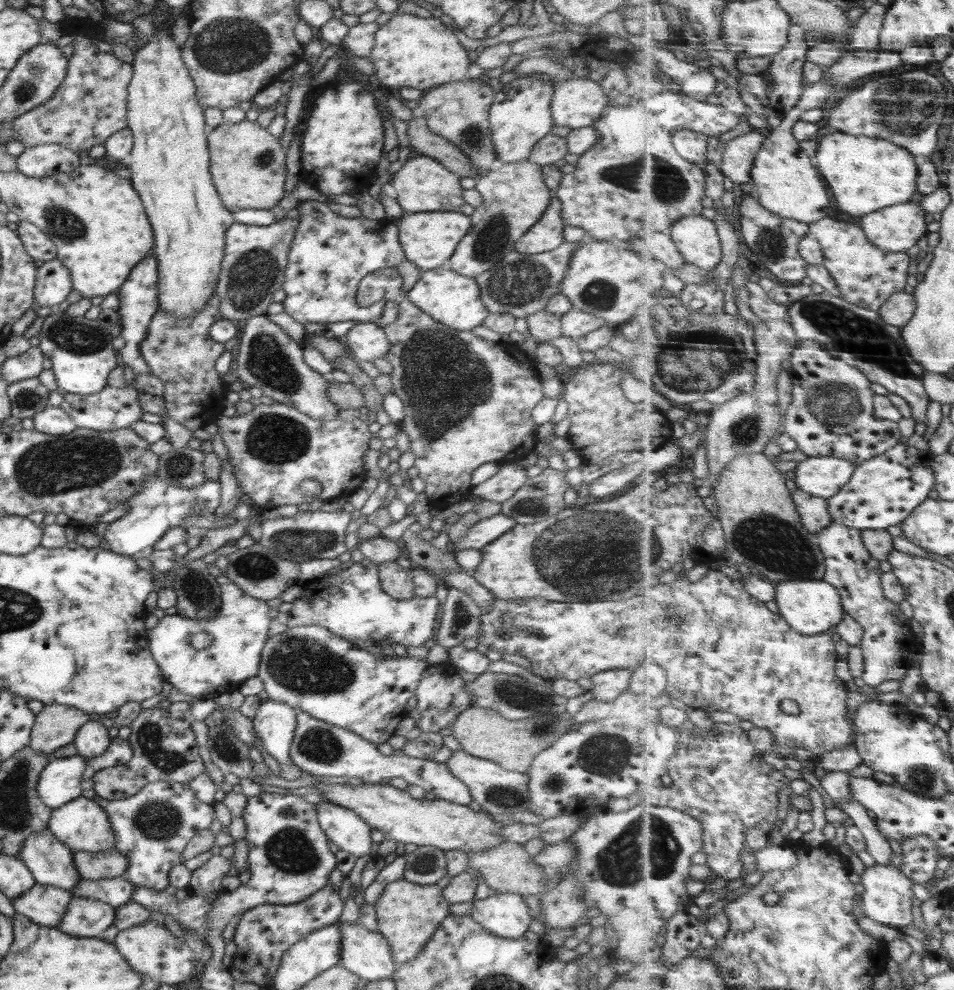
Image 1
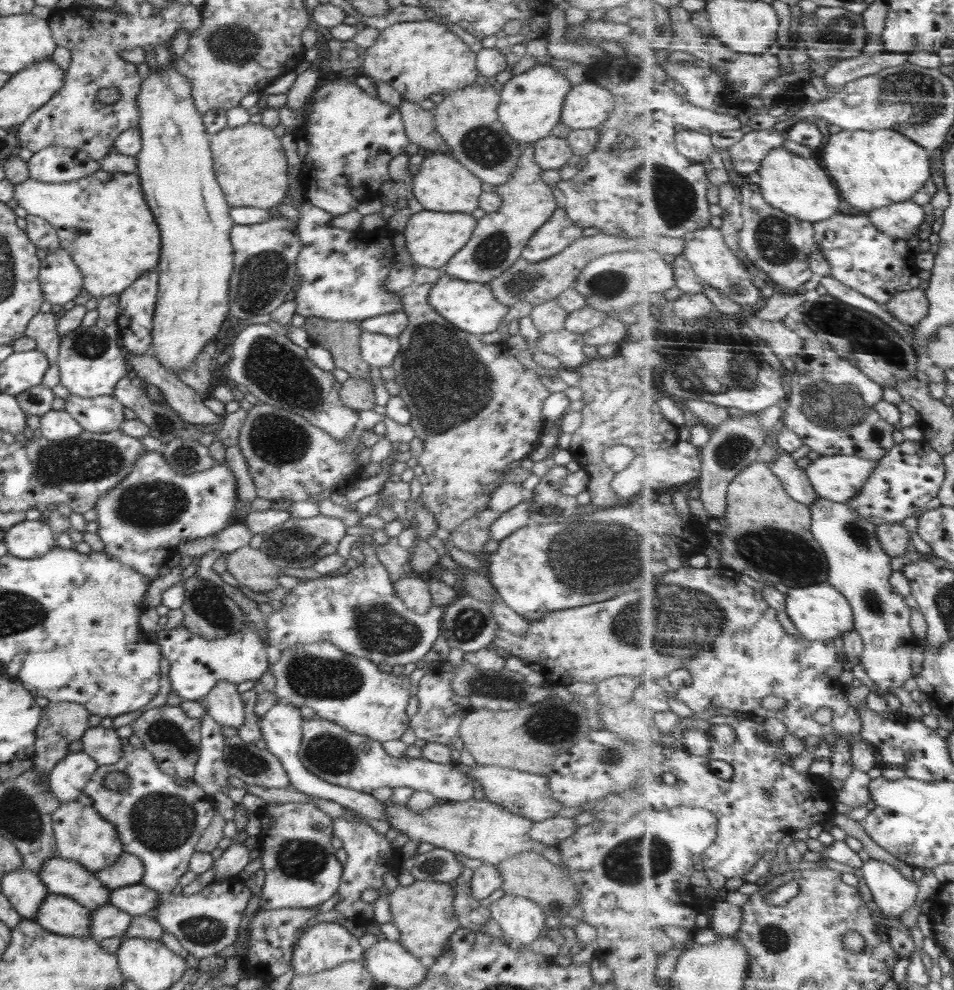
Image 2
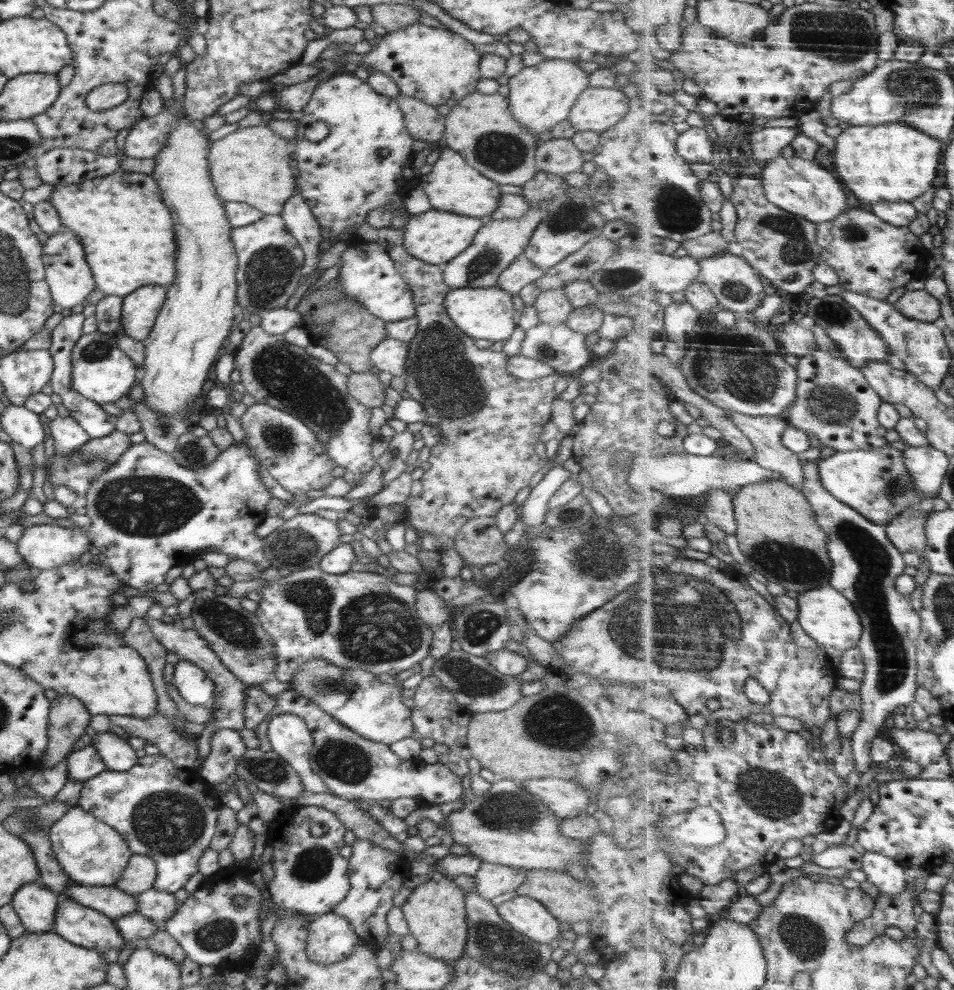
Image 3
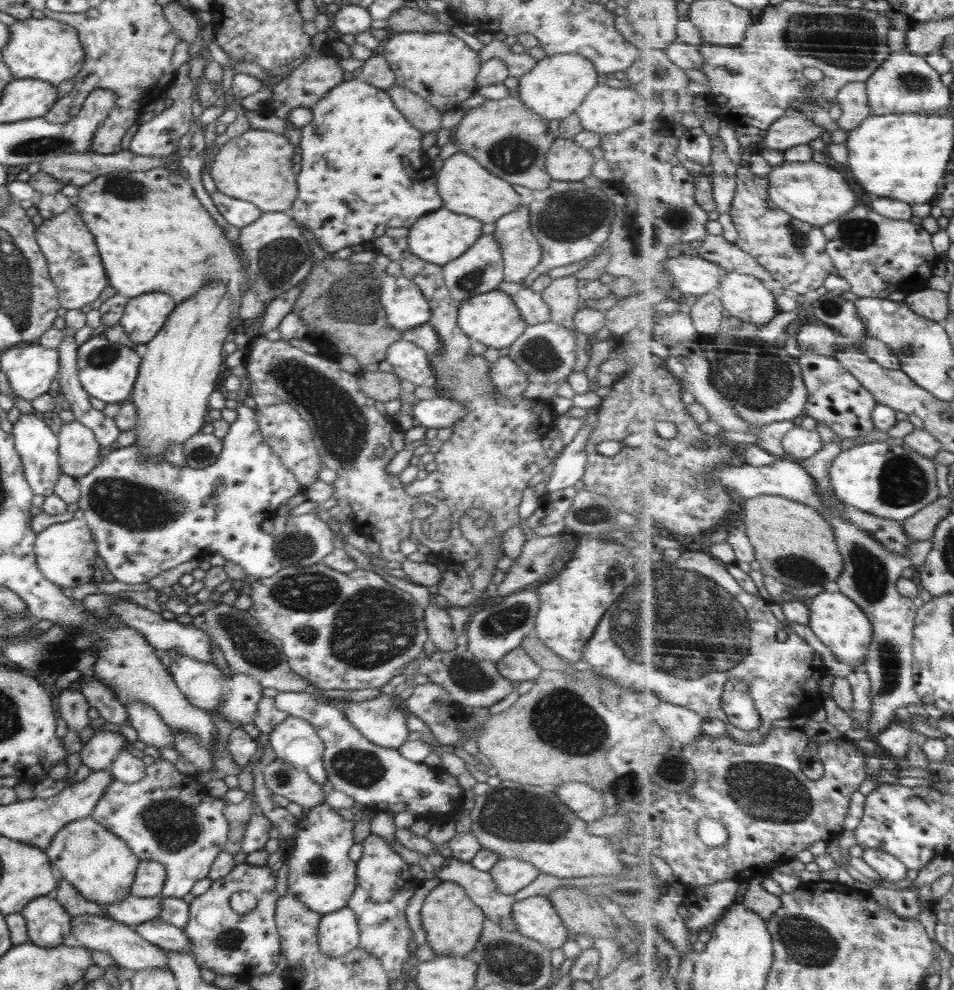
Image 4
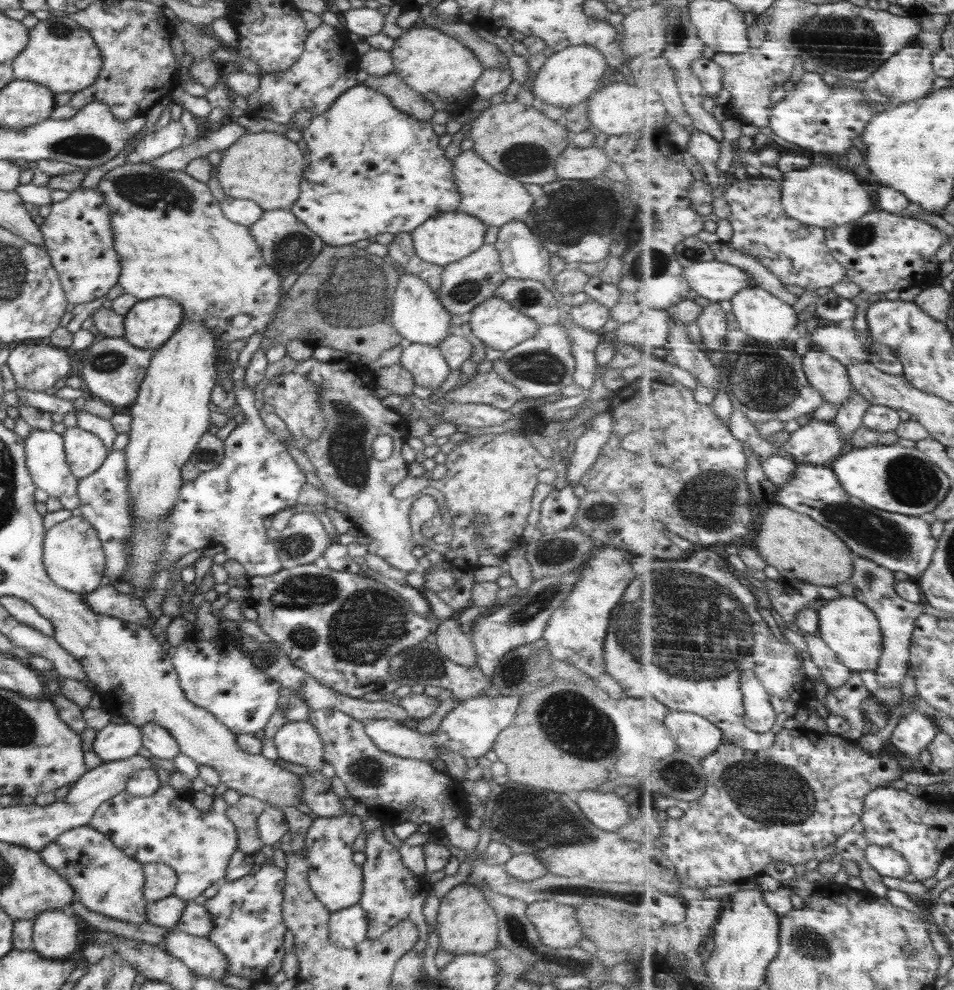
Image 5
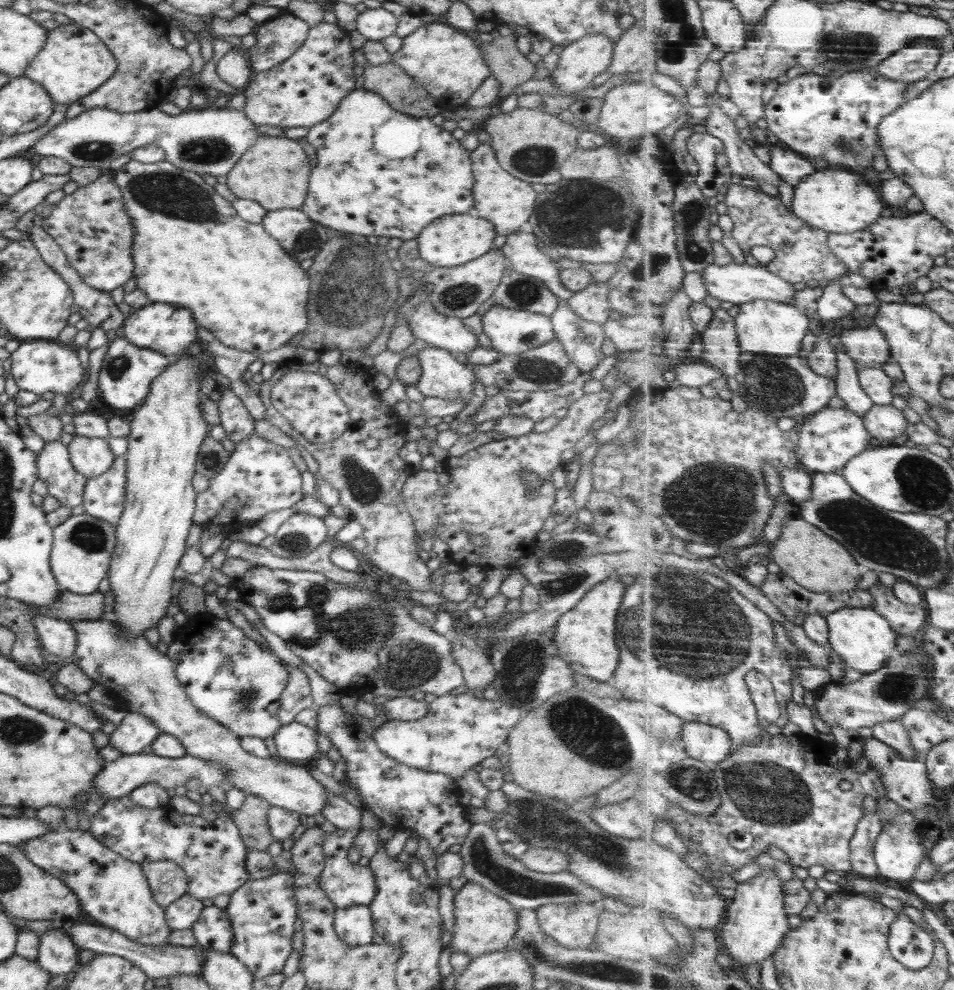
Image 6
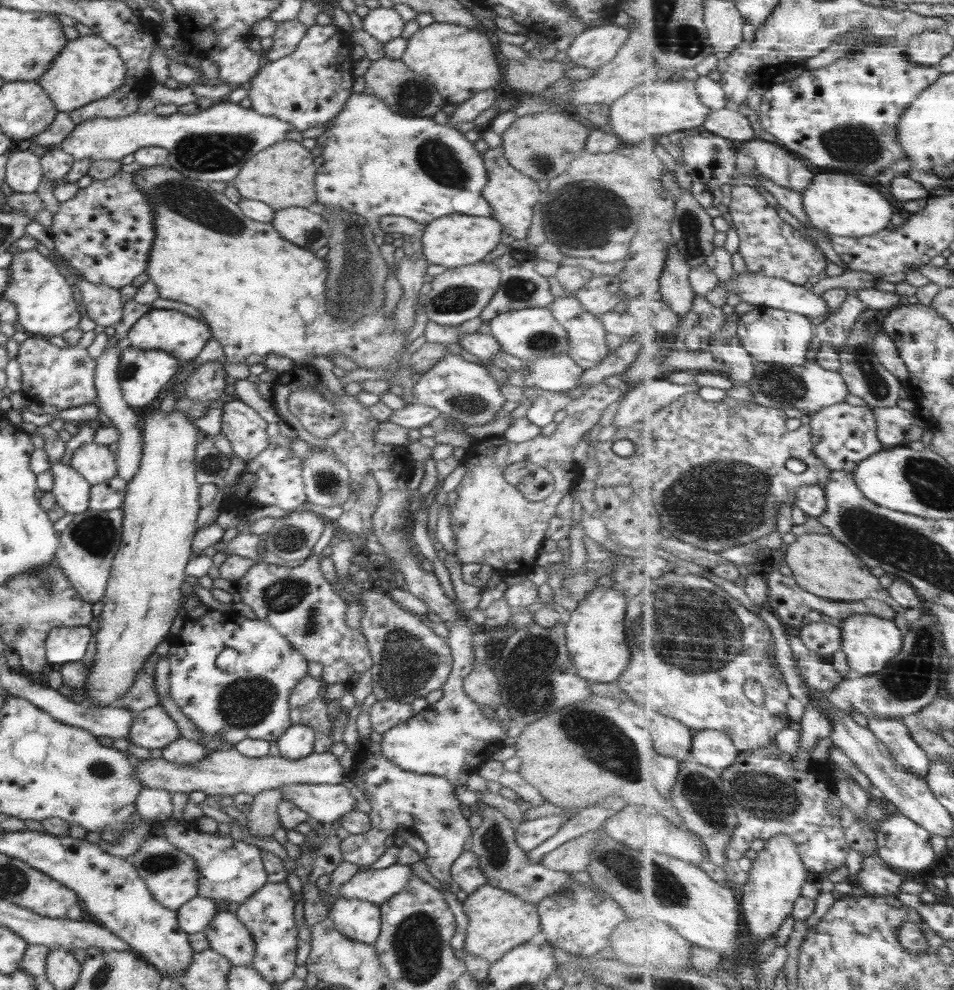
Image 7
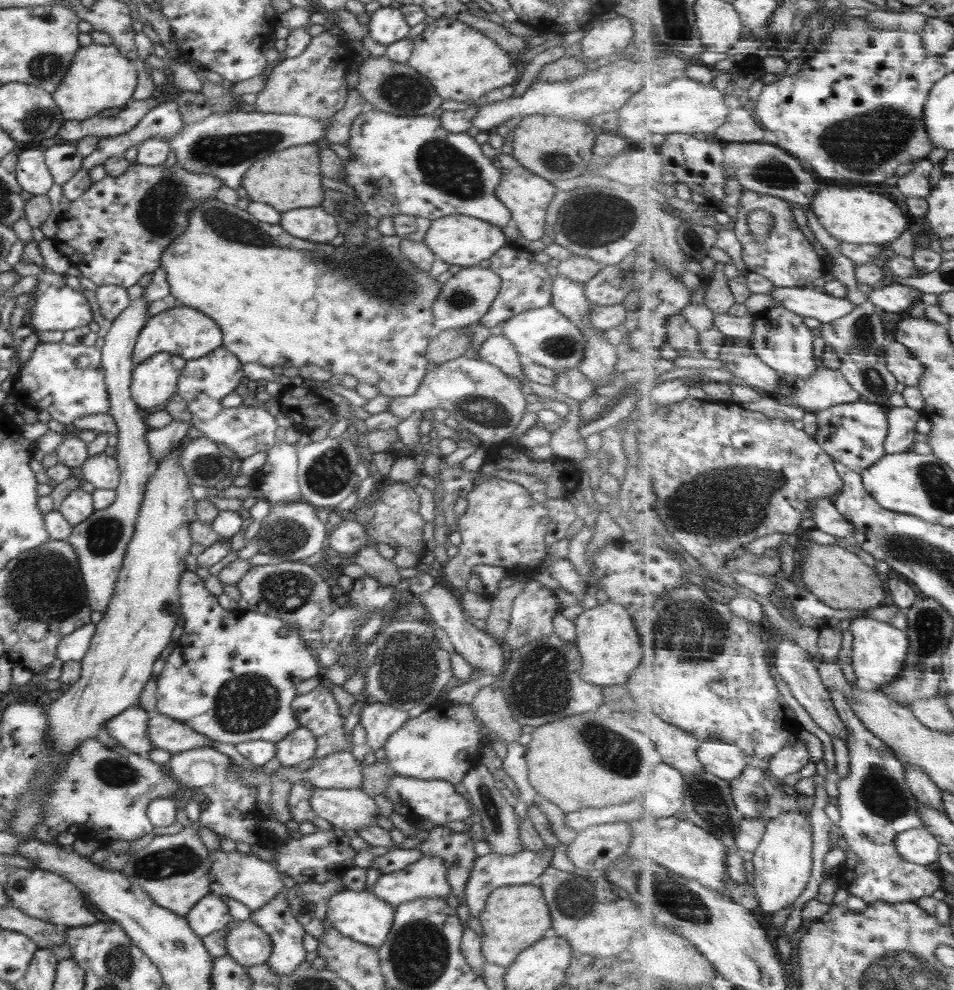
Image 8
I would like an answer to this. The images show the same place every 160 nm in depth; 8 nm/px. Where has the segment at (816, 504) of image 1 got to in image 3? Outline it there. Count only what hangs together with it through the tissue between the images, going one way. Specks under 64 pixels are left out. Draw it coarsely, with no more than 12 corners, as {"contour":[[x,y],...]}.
{"contour":[[729,410],[754,443],[755,461],[800,488],[800,456],[783,443],[786,416],[750,416]]}

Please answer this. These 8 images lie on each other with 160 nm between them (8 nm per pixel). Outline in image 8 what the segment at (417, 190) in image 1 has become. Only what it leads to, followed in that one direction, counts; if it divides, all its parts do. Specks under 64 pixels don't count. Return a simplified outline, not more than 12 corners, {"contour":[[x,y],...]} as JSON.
{"contour":[[508,154],[496,198],[520,234],[540,247],[546,212],[558,192]]}

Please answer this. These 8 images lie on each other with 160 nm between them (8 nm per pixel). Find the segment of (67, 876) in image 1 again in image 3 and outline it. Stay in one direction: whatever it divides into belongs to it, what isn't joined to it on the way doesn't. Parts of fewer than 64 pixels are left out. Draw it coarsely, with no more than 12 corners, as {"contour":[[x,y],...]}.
{"contour":[[70,879],[74,902],[111,919],[137,912],[135,895],[114,885],[81,885]]}

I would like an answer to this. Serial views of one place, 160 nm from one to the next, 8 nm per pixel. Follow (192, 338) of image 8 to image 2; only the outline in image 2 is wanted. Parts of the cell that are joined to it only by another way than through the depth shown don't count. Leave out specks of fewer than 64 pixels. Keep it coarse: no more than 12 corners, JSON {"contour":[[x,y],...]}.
{"contour":[[159,274],[119,294],[119,343],[149,352]]}

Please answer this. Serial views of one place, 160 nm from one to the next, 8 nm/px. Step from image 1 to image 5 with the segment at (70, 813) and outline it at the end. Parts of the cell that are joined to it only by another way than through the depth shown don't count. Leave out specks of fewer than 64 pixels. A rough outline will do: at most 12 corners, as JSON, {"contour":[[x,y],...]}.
{"contour":[[94,827],[39,852],[98,914],[145,920],[143,864]]}

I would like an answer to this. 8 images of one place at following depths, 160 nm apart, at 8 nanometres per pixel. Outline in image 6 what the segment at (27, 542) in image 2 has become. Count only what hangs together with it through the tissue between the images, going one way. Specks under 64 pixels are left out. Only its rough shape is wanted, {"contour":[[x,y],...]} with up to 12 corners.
{"contour":[[86,513],[53,528],[60,590],[99,591],[116,526]]}

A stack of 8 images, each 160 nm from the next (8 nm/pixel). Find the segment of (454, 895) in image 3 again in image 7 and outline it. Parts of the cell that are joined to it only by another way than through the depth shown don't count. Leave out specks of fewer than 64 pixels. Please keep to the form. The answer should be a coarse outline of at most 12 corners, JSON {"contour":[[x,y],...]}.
{"contour":[[489,884],[462,902],[464,951],[496,962],[541,931],[537,904]]}

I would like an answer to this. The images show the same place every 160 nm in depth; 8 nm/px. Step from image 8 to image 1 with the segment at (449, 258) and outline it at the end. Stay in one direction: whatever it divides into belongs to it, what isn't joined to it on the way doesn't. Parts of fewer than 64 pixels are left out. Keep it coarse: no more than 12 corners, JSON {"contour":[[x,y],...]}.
{"contour":[[459,211],[416,212],[396,224],[405,258],[445,266],[472,228]]}

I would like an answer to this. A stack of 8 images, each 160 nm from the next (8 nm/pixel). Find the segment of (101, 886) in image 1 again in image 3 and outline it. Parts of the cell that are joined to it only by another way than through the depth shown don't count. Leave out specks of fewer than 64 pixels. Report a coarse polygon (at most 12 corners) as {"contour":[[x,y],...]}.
{"contour":[[153,888],[135,895],[137,912],[164,924],[180,906]]}

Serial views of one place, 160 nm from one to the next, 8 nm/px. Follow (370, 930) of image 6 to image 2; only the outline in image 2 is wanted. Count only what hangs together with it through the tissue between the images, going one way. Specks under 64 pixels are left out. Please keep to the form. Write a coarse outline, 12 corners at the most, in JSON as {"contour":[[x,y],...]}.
{"contour":[[338,922],[307,927],[291,954],[295,974],[363,962],[365,949]]}

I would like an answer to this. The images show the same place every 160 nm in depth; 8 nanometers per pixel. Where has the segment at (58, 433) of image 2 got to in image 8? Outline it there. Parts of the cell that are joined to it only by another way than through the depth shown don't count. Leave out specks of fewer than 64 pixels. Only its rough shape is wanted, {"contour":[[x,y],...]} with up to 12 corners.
{"contour":[[89,456],[83,480],[94,488],[117,489],[120,471],[114,456]]}

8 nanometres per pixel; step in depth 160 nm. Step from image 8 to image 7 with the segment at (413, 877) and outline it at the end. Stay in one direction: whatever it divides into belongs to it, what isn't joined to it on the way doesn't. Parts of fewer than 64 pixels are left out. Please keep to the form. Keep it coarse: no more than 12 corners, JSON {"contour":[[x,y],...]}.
{"contour":[[395,863],[358,871],[339,896],[381,905],[416,877]]}

